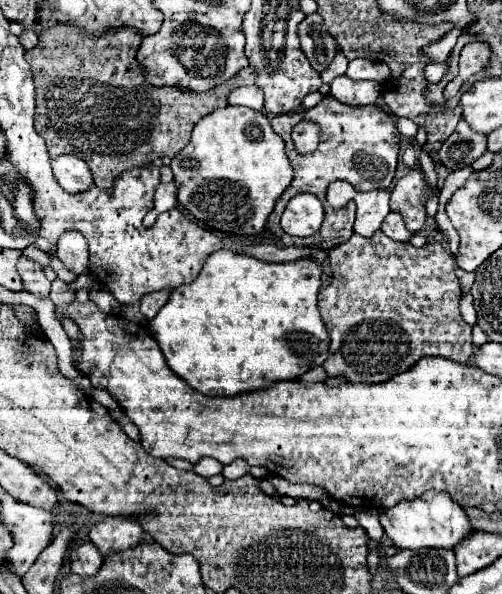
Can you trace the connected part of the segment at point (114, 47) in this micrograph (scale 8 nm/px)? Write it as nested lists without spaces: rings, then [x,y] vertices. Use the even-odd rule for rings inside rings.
[[[51,25],[39,33],[39,45],[25,53],[27,63],[33,71],[33,81],[37,87],[37,109],[35,109],[35,131],[45,139],[49,157],[59,157],[63,153],[71,153],[83,157],[83,161],[91,167],[95,185],[99,189],[111,189],[115,177],[125,173],[127,169],[143,167],[159,157],[175,157],[191,137],[191,131],[199,119],[209,115],[213,109],[227,105],[227,95],[241,87],[253,85],[255,73],[251,67],[241,69],[227,83],[205,91],[191,93],[179,87],[153,87],[145,79],[143,67],[135,61],[137,45],[141,37],[135,29],[117,29],[103,37],[85,37],[81,31],[71,25]]]

